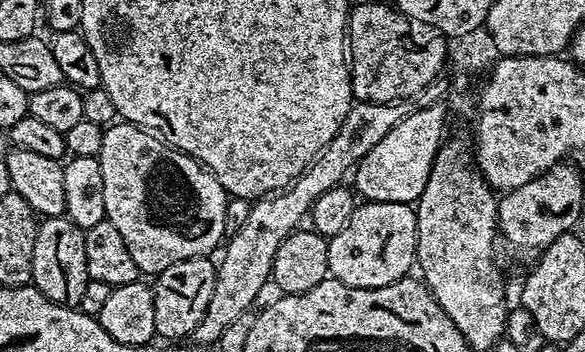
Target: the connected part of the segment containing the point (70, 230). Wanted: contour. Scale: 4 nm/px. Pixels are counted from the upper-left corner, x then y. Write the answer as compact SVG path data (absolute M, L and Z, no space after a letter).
M67 216L44 217L38 222L33 243L31 280L45 299L58 305L78 307L89 278L85 267L85 230L77 227Z

